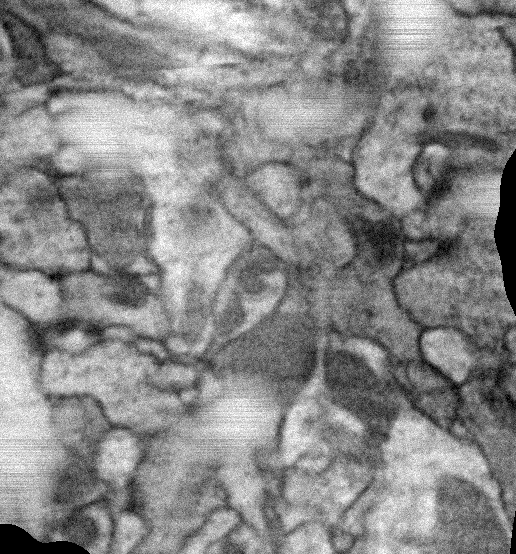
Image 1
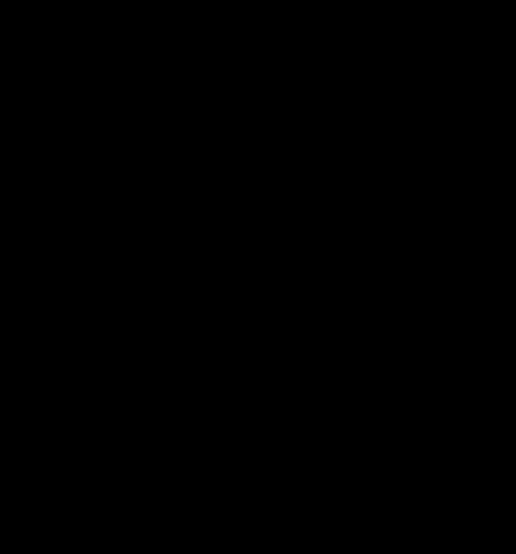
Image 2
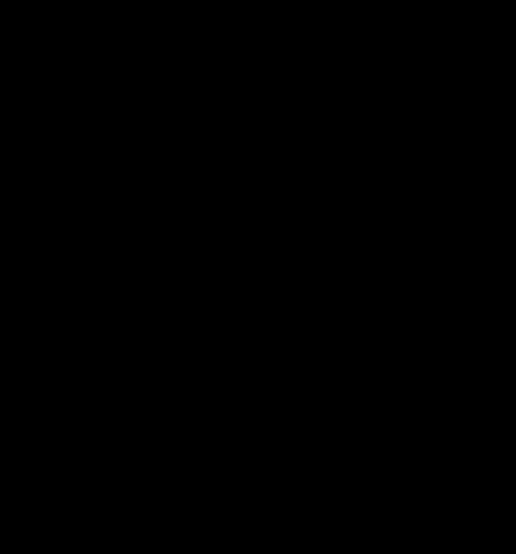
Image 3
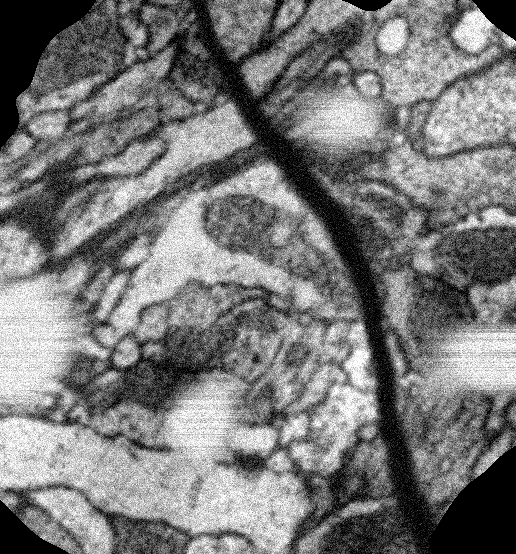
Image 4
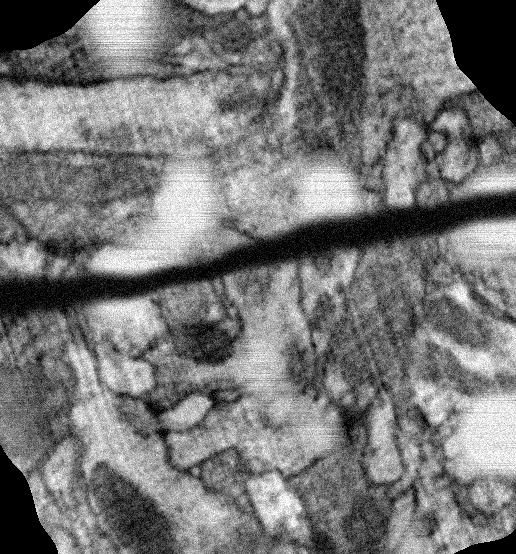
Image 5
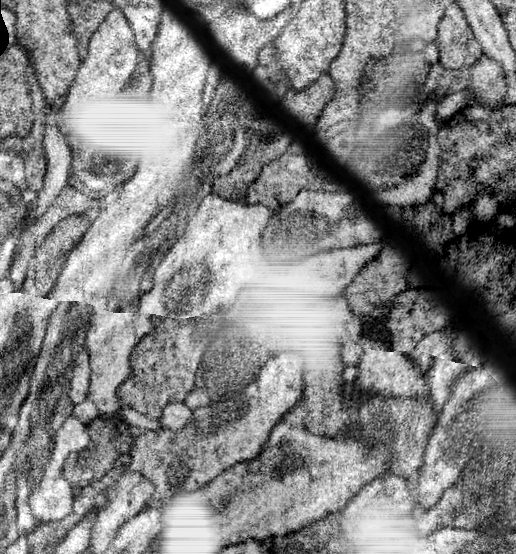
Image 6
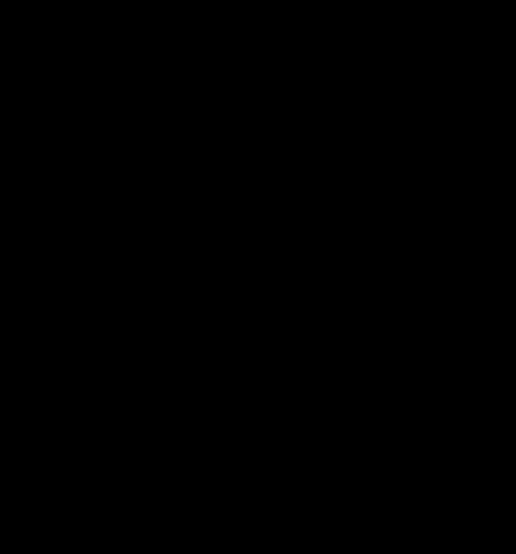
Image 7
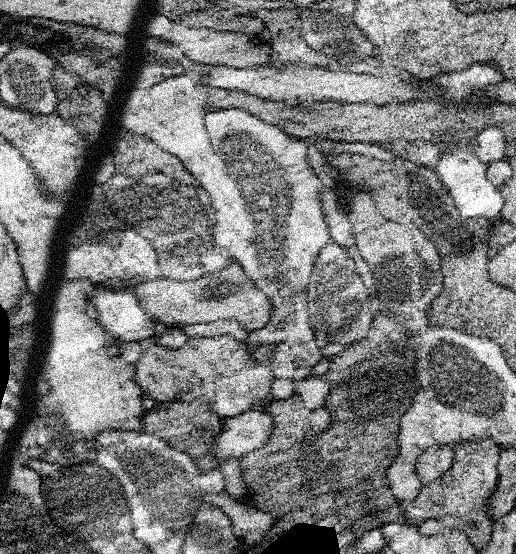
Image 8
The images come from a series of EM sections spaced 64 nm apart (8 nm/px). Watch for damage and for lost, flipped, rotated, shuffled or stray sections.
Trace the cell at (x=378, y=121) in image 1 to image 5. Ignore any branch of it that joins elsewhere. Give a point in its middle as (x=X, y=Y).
(x=403, y=168)

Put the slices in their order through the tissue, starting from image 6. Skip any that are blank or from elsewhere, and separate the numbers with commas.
6, 4, 8, 1, 5

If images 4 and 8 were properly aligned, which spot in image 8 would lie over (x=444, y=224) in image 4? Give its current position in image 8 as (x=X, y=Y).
(x=452, y=328)

